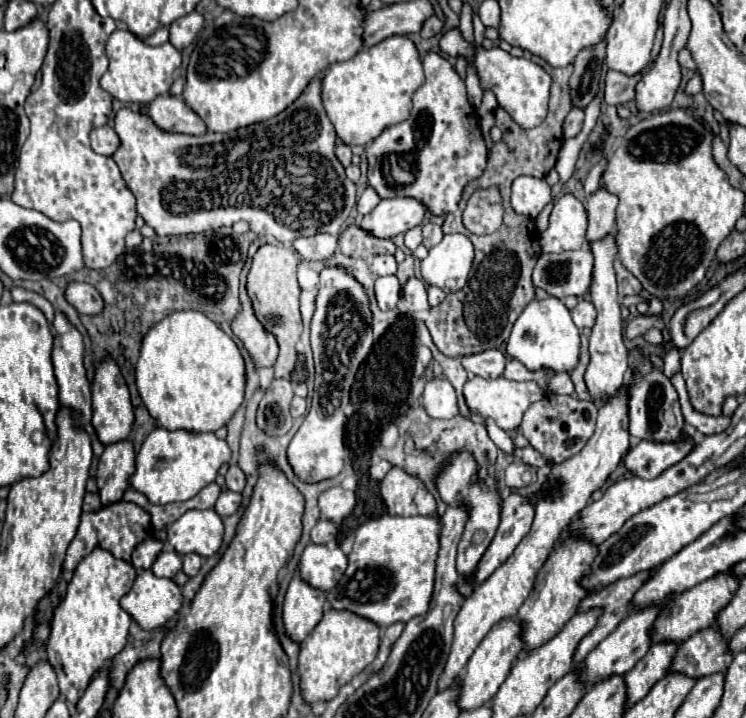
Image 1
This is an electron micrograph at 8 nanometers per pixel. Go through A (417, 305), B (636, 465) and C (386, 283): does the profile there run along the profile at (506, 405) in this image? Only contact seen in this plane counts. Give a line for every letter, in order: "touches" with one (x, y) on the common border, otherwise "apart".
A: apart
B: apart
C: apart

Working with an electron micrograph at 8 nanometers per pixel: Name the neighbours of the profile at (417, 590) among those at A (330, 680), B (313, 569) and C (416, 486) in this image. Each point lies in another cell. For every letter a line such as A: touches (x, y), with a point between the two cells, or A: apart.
A: touches (356, 614)
B: touches (342, 575)
C: touches (411, 515)

